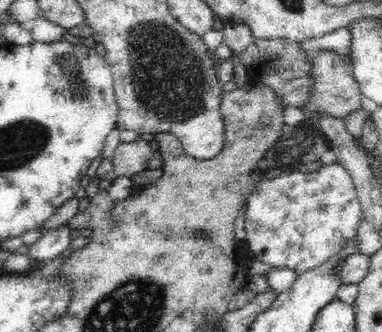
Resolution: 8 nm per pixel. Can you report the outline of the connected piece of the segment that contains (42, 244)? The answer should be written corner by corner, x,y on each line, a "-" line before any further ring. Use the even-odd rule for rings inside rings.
61,225
58,228
45,232
36,242
29,246
27,255
34,260
47,262
56,258
69,247
71,227

